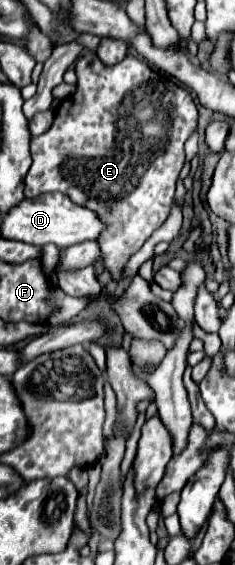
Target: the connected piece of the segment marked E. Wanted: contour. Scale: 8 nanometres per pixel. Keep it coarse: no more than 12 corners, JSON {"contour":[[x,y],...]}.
{"contour":[[127,54],[75,62],[25,198],[99,212],[113,280],[165,222],[197,128]]}

